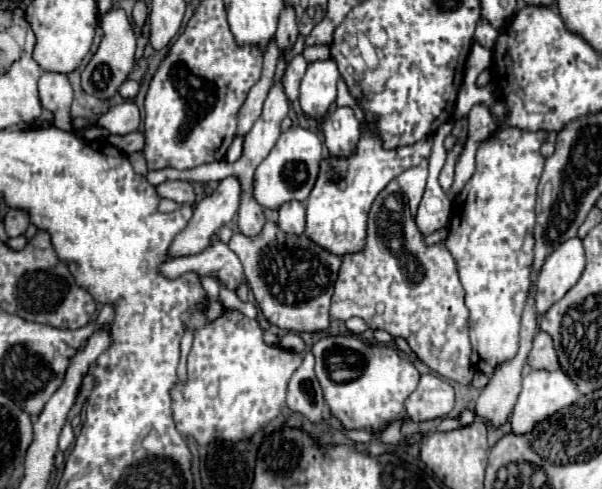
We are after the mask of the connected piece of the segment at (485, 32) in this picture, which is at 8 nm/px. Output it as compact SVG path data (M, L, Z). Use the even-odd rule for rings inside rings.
M481 20L481 22L477 24L475 40L477 40L481 46L485 46L487 50L493 50L497 36L499 36L499 32L497 32L497 30L487 22L487 20Z

